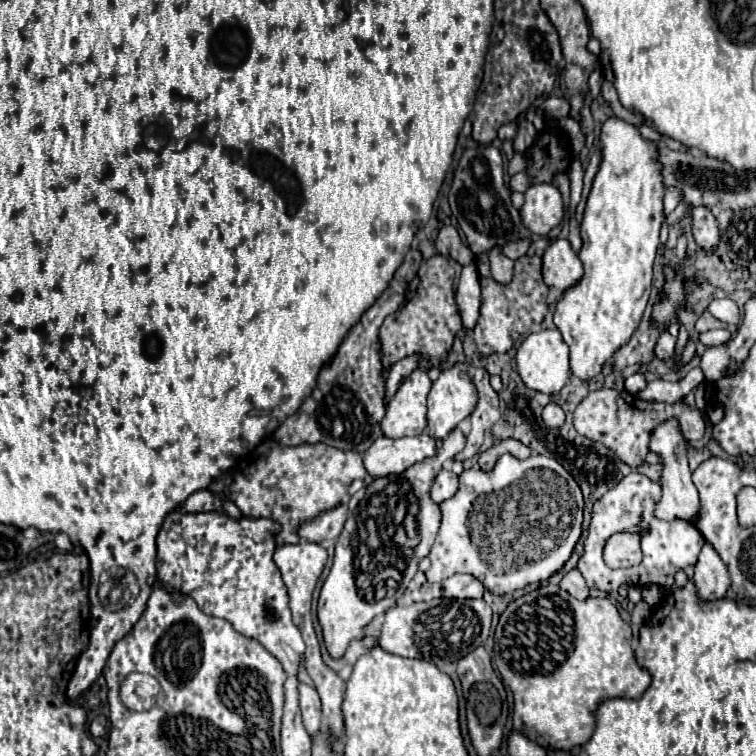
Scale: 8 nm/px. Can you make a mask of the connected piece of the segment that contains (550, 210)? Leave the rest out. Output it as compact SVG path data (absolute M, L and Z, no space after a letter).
M534 184L526 190L524 198L526 202L520 210L524 226L532 234L548 236L564 218L564 204L558 188L554 184Z

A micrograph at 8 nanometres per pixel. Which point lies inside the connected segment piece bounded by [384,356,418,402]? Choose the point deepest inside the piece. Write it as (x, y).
(399, 372)

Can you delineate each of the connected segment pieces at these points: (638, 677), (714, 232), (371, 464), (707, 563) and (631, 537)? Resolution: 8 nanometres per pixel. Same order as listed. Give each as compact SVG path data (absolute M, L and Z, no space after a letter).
M546 584L514 602L508 604L508 608L502 612L500 622L496 626L496 634L494 634L496 646L494 646L494 660L496 660L496 668L504 680L504 684L512 690L514 694L514 730L518 730L520 734L524 734L526 738L536 740L540 746L550 748L550 750L572 750L574 746L582 746L584 742L590 740L592 732L594 732L594 712L598 708L598 704L602 704L608 698L640 698L642 692L650 686L652 678L650 674L638 666L634 650L632 650L632 630L630 626L620 618L616 606L608 600L608 598L588 598L584 602L572 598L566 590L562 590L560 586L552 586Z
M694 206L690 216L692 216L692 236L696 244L706 254L712 254L712 250L718 246L720 240L720 224L716 216L706 206Z
M424 430L412 438L386 438L380 436L366 452L364 466L372 478L402 474L416 462L430 458L436 454L436 442Z
M704 544L698 556L694 582L702 600L716 600L726 596L726 590L730 586L730 574L726 564L710 544Z
M616 532L608 538L604 546L604 562L608 568L630 568L640 564L642 550L640 540L646 534L642 532Z

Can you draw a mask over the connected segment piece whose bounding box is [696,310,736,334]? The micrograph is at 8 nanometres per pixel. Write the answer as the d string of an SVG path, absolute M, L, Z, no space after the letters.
M708 310L698 318L698 322L696 322L696 330L698 332L706 332L706 330L714 330L714 328L726 328L726 330L730 330L732 334L736 332L736 326L734 324L726 324L726 322L720 322L720 320L716 320Z

